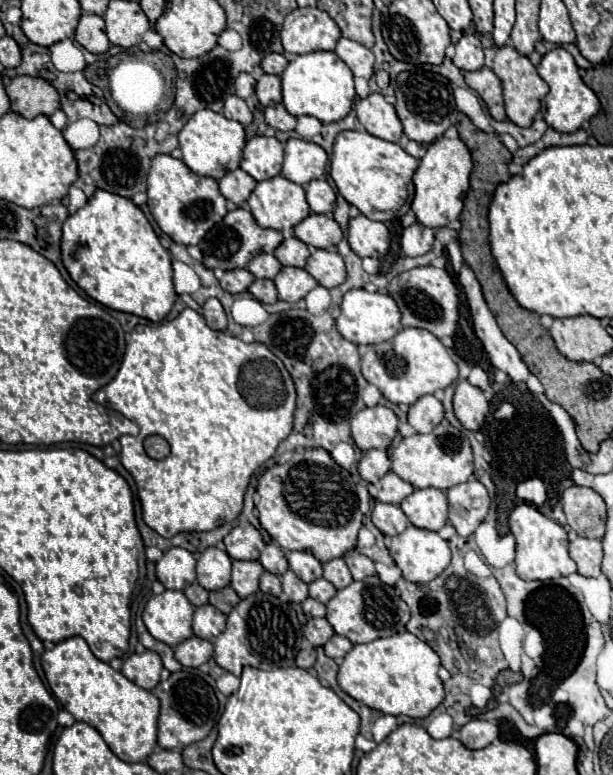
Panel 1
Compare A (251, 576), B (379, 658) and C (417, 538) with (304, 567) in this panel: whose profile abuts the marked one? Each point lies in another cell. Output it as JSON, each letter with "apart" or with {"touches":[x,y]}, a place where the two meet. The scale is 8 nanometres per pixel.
{"A":"apart","B":"apart","C":"apart"}

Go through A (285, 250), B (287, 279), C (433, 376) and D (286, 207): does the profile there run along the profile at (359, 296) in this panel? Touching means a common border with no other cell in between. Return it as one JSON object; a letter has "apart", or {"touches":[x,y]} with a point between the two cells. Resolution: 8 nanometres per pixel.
{"A":"apart","B":"apart","C":{"touches":[382,342]},"D":"apart"}

